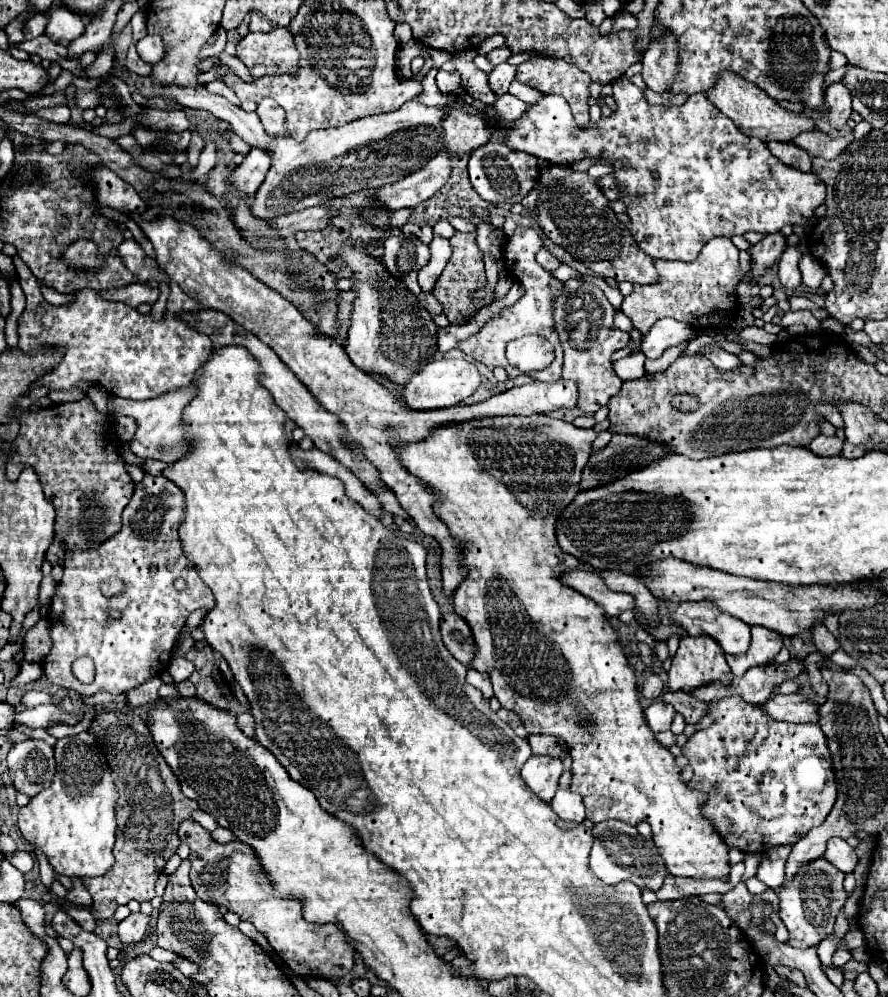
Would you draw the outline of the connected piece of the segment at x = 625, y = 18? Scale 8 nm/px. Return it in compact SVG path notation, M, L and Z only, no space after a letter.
M618 13L616 15L616 21L614 21L614 29L634 29L638 25L636 17L634 15L628 15L628 13Z

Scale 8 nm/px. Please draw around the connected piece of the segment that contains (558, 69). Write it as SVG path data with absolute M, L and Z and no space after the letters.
M530 57L526 63L518 65L516 79L542 91L542 93L554 93L562 95L570 107L572 115L578 125L588 125L588 85L590 75L576 69L572 63L558 61L558 59L542 59L542 57Z

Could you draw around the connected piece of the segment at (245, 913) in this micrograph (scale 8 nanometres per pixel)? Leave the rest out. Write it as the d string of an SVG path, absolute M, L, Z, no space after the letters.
M192 819L180 825L178 837L190 847L190 881L198 897L236 913L242 921L250 921L294 973L332 981L352 969L354 947L346 941L342 931L336 925L312 925L304 921L302 905L298 901L274 897L274 887L270 885L266 873L262 873L254 851L246 843L216 843L210 833Z

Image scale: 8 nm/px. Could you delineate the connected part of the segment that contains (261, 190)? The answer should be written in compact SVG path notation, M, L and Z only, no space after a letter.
M164 87L160 91L160 97L166 103L176 103L178 107L186 107L186 109L202 109L202 111L212 113L216 119L228 121L232 125L232 131L242 141L246 141L250 147L266 149L272 155L270 169L266 173L264 183L258 187L258 191L254 195L254 205L252 205L254 217L262 217L262 219L274 219L274 217L286 215L290 211L322 205L332 197L342 197L342 195L348 195L352 191L376 189L376 187L382 187L382 185L388 185L388 183L396 183L402 177L422 169L422 165L426 165L426 161L430 161L430 157L434 157L444 145L444 141L442 141L442 117L446 117L446 109L448 109L448 107L426 107L418 101L408 101L408 103L402 105L402 109L398 109L394 113L364 117L364 119L350 121L342 127L312 131L306 137L304 143L298 143L292 137L270 137L270 135L266 135L256 113L246 113L244 109L228 103L222 95L214 95L214 93L206 91L206 87L202 87L202 89L166 89Z

